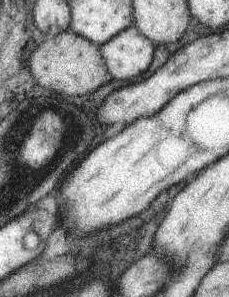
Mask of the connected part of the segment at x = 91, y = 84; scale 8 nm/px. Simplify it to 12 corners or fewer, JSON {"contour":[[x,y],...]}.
{"contour":[[72,28],[33,53],[41,86],[71,98],[111,73],[101,45]]}

